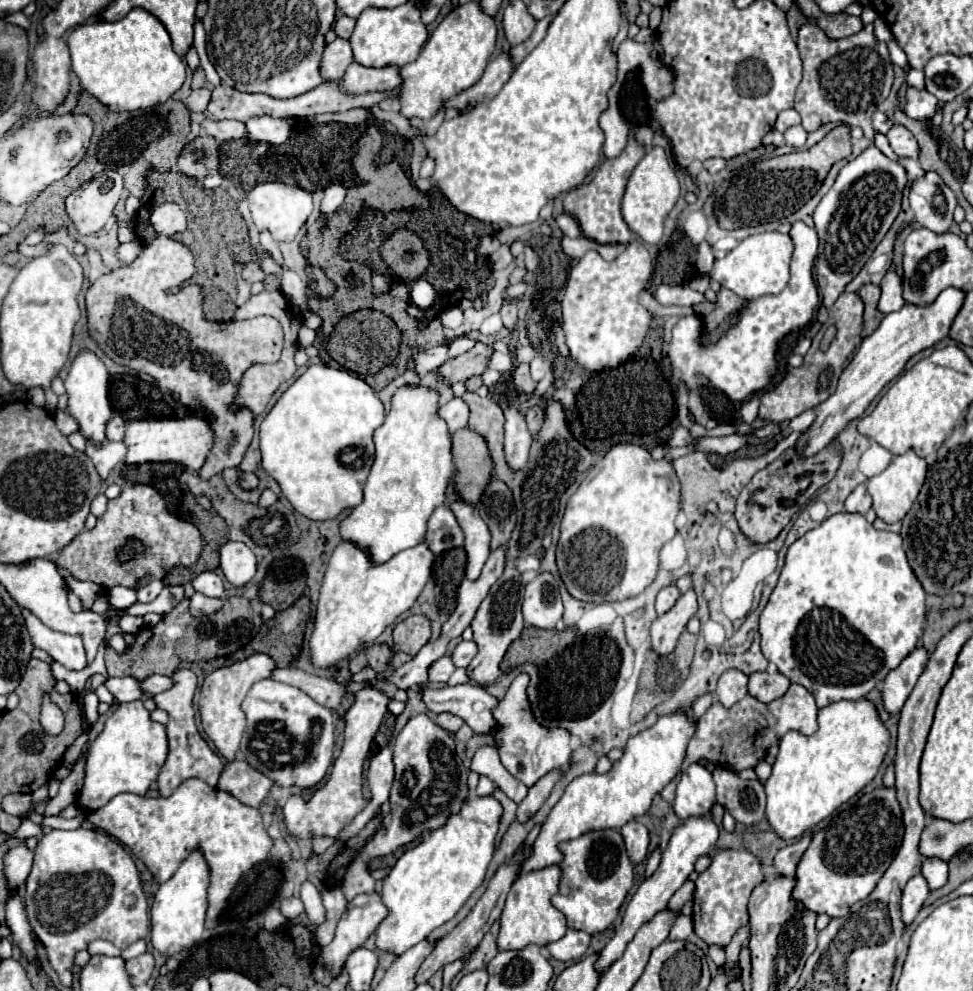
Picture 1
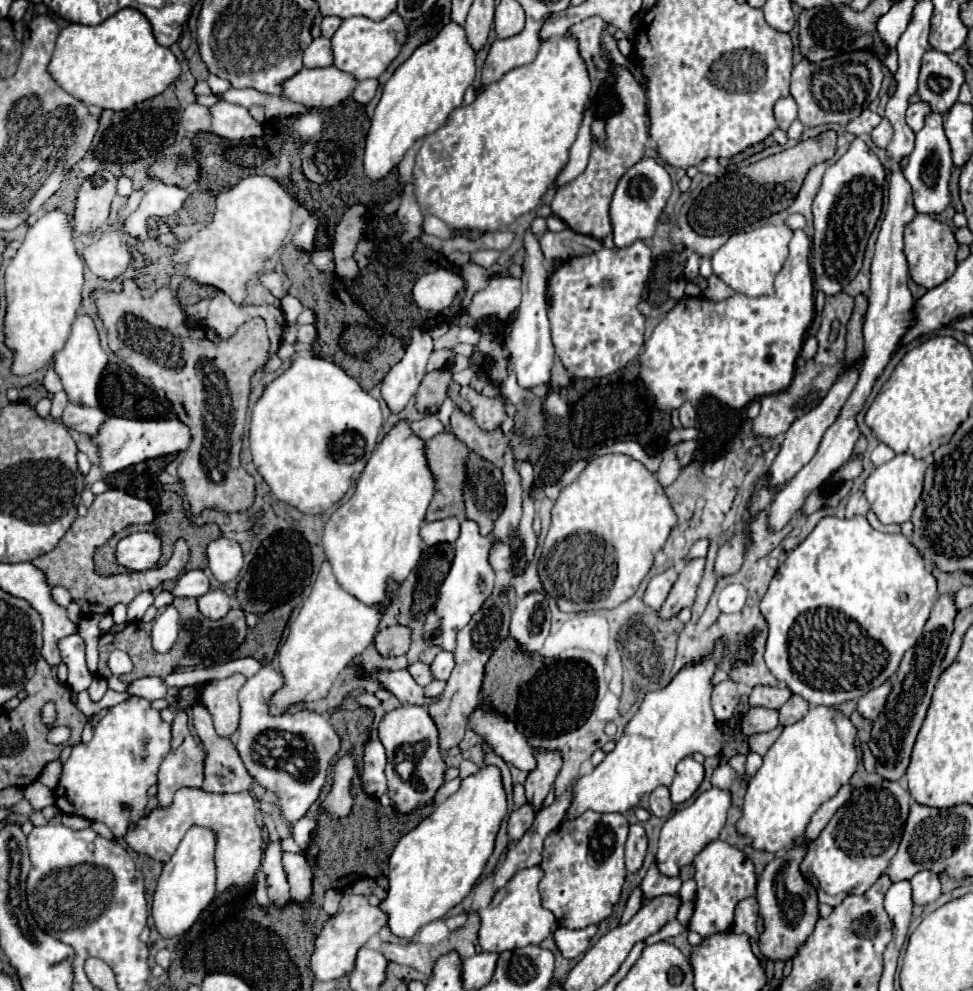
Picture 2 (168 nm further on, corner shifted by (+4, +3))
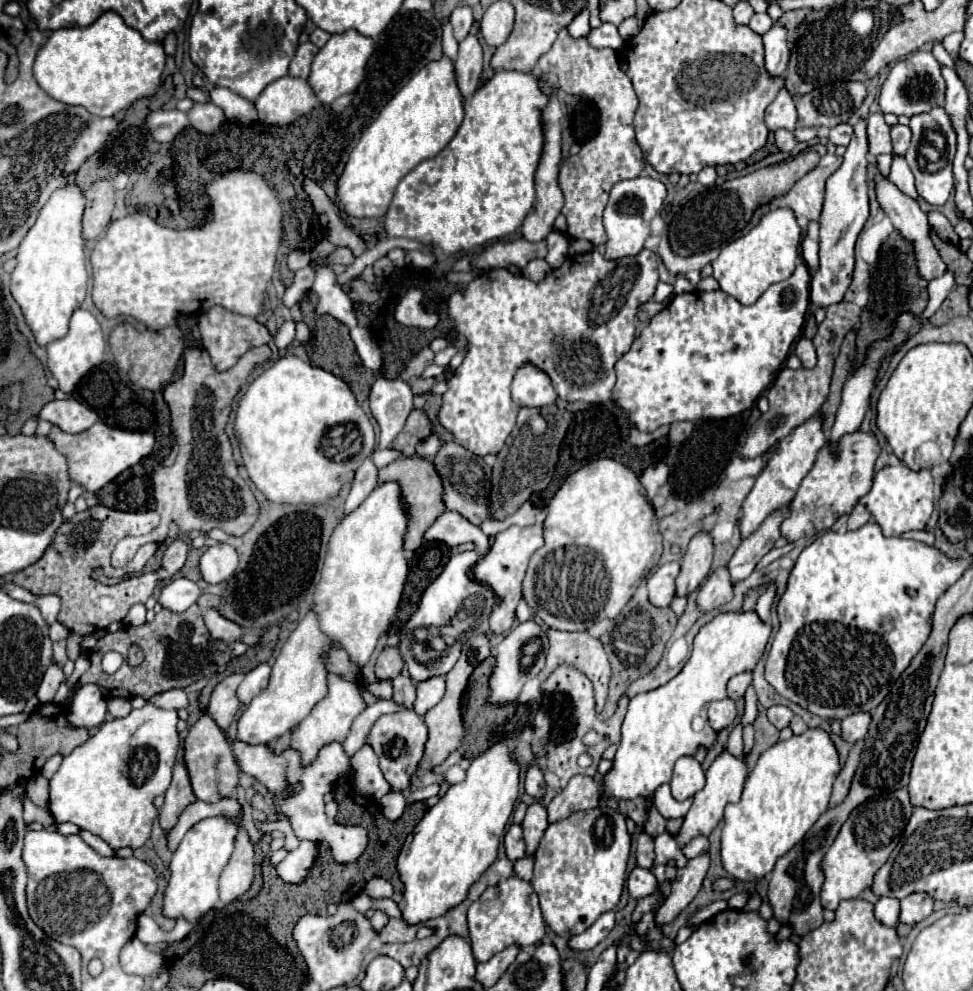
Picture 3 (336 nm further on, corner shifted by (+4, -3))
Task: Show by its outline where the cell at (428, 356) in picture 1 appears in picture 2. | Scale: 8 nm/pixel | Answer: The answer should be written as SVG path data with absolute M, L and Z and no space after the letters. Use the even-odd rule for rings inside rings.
M414 328L410 336L412 342L404 358L396 366L392 366L382 378L382 398L392 414L402 412L408 400L416 394L426 374L428 356L432 354L432 338L428 332Z

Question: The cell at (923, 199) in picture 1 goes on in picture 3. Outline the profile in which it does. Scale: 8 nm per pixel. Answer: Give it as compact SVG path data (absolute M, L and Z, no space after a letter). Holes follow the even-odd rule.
M934 108L932 112L918 114L910 118L912 128L912 142L906 152L906 160L916 176L916 190L918 194L932 206L946 204L954 184L952 184L952 160L956 152L956 134L952 130L950 118L944 108Z

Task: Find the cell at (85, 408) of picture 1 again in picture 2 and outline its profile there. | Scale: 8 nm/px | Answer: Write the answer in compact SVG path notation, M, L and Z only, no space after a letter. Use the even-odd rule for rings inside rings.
M78 314L64 348L54 354L54 370L60 376L70 402L76 402L82 406L98 406L96 390L98 390L100 374L102 374L106 362L108 362L108 358L106 358L104 348L100 346L100 338L98 338L94 320L86 314Z

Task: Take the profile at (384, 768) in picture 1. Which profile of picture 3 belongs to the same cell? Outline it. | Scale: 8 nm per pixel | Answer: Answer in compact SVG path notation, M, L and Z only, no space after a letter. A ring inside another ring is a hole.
M364 744L350 760L352 764L352 784L354 790L366 798L380 800L388 790L388 782L384 780L380 766L378 766L378 756L376 752Z

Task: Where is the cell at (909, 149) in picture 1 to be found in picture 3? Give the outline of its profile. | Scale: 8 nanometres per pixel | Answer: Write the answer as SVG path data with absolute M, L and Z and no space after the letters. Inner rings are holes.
M876 112L868 118L868 144L870 154L892 154L892 142L890 142L890 126L884 122L884 114Z

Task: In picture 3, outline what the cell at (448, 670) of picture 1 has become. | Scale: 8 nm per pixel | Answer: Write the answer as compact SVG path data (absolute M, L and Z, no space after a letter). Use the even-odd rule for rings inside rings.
M398 674L394 678L394 698L392 700L398 704L404 704L406 708L412 708L414 700L416 700L416 686L410 680L410 676Z

